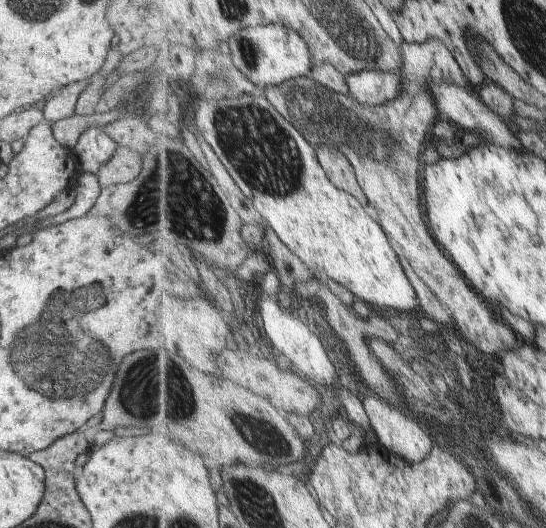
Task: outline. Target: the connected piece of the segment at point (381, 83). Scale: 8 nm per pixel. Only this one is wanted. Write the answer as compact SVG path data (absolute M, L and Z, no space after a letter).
M356 72L347 77L352 97L365 106L382 107L396 99L401 92L401 73Z

